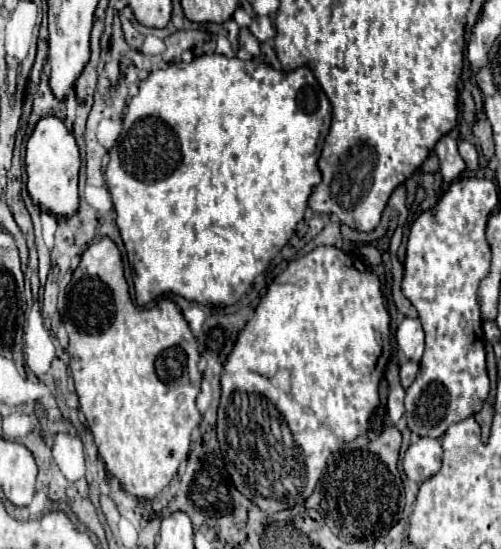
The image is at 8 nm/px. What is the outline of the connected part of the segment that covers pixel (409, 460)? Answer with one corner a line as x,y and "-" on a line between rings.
420,437
408,447
404,455
404,473
416,485
422,485
422,481
434,477
434,473
438,473
440,467
442,467
442,445
438,439

